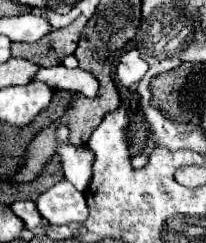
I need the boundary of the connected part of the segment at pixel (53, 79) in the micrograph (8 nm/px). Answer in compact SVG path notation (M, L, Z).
M62 64L54 66L54 68L40 66L32 80L40 80L40 82L48 84L52 90L82 92L82 94L86 94L90 98L96 96L96 92L98 92L98 82L96 82L96 78L92 74L88 74L86 70L80 70L80 68L68 70Z

